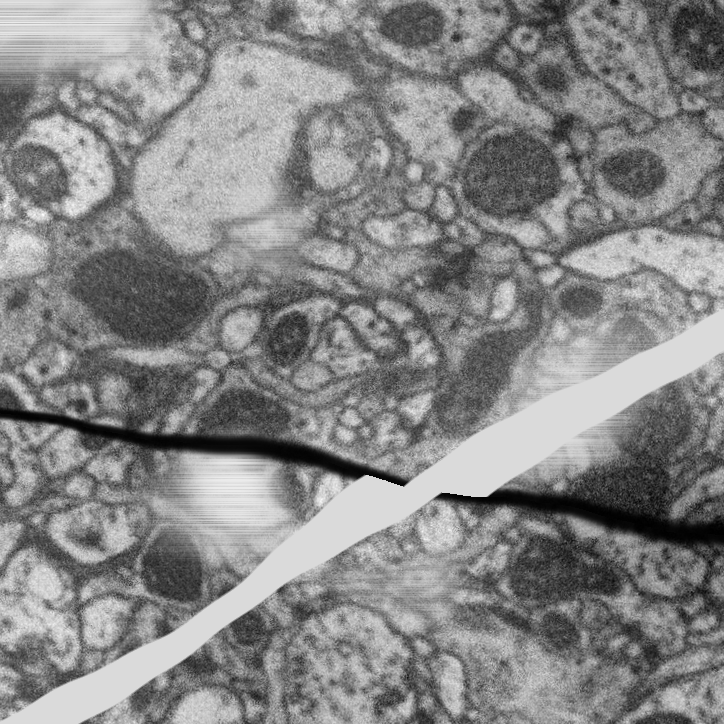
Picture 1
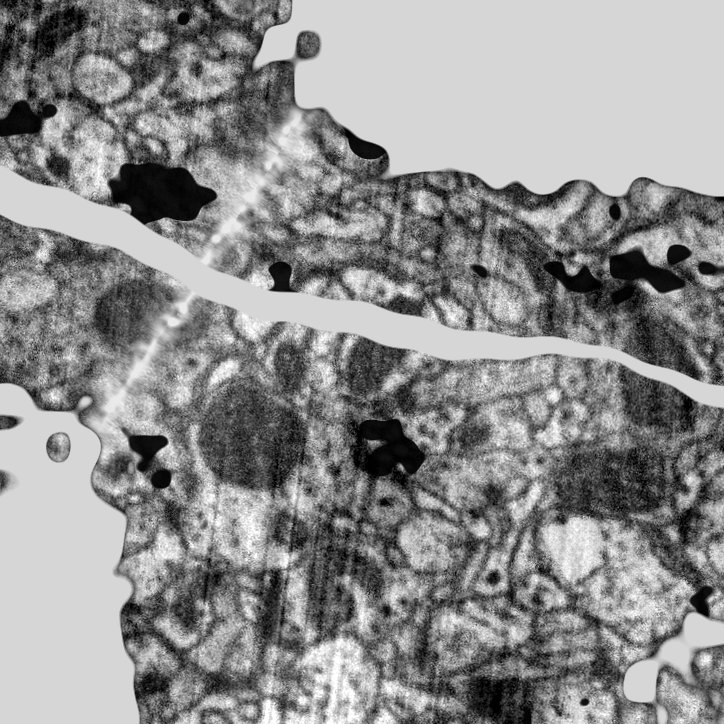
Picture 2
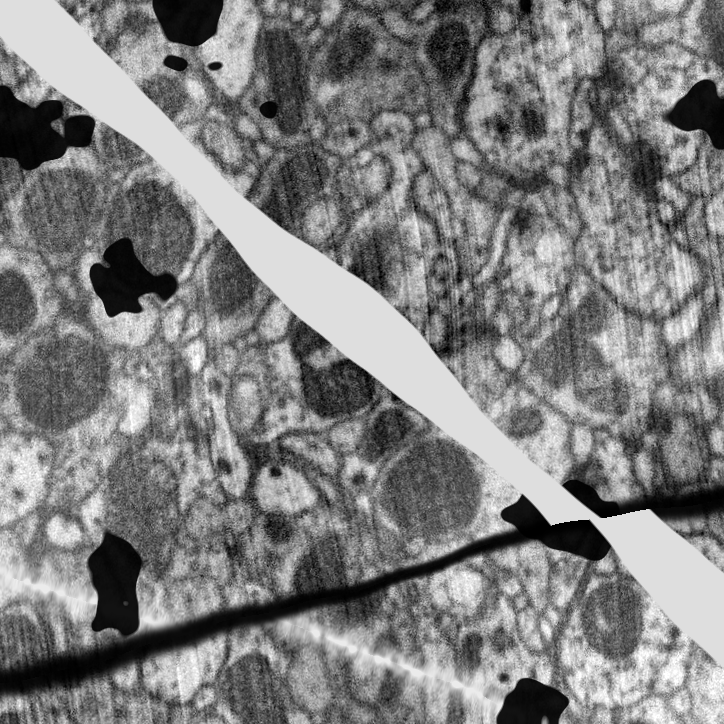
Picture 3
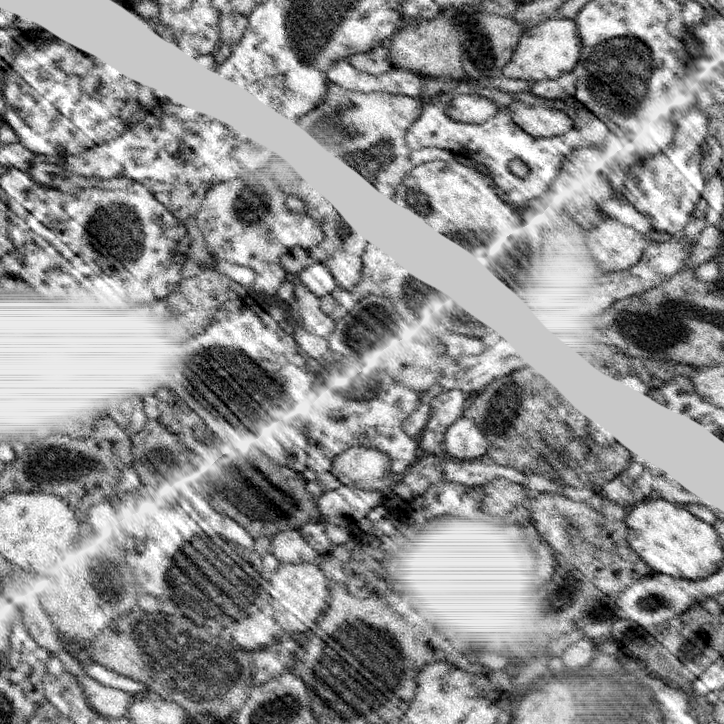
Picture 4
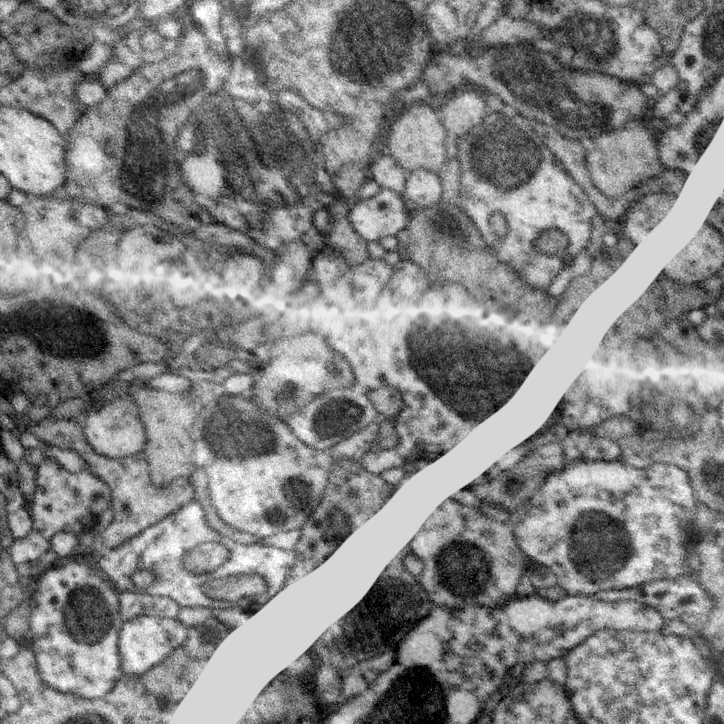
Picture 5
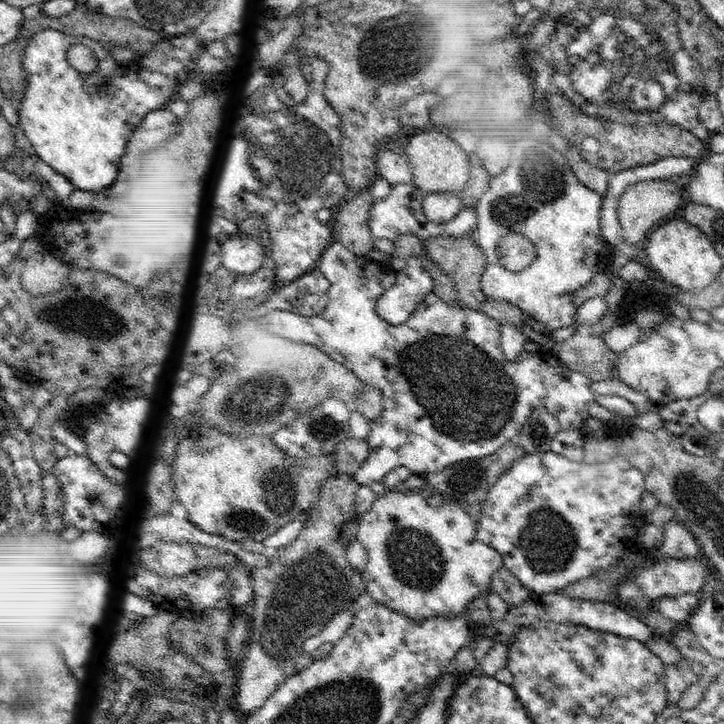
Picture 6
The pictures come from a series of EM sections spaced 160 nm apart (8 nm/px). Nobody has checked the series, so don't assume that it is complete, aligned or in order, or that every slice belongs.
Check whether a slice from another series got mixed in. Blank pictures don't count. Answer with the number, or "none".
none

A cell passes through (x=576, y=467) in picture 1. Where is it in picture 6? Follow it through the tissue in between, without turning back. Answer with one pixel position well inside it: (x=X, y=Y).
(x=451, y=397)

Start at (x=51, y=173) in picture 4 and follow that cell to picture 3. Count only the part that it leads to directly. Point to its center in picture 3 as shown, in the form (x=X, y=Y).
(x=583, y=114)

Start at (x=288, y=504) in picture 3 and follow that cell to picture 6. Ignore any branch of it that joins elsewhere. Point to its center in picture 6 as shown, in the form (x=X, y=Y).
(x=243, y=255)

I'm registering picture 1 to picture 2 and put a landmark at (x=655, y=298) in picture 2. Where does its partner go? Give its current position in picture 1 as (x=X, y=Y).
(x=641, y=304)

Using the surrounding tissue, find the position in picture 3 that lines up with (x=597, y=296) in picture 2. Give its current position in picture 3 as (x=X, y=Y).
(x=284, y=135)

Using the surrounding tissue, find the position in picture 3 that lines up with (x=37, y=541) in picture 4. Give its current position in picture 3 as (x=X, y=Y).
(x=216, y=45)

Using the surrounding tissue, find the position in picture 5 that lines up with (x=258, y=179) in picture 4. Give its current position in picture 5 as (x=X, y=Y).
(x=454, y=588)

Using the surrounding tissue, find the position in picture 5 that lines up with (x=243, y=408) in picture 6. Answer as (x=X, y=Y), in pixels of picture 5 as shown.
(x=272, y=411)

